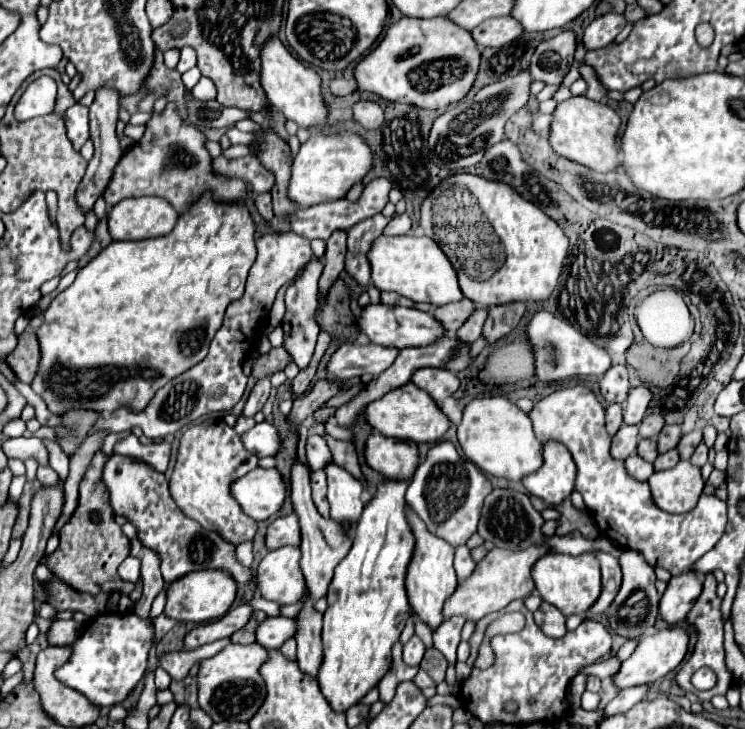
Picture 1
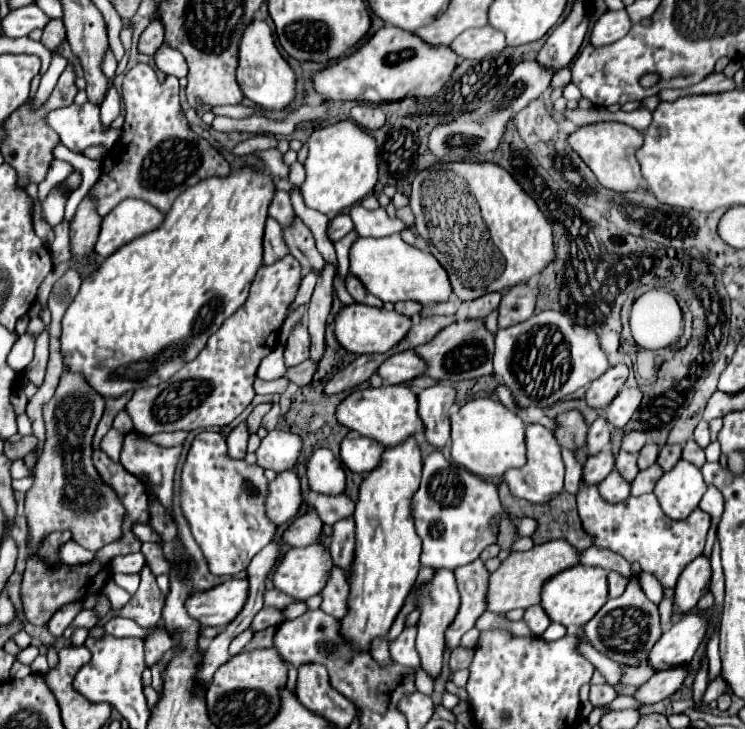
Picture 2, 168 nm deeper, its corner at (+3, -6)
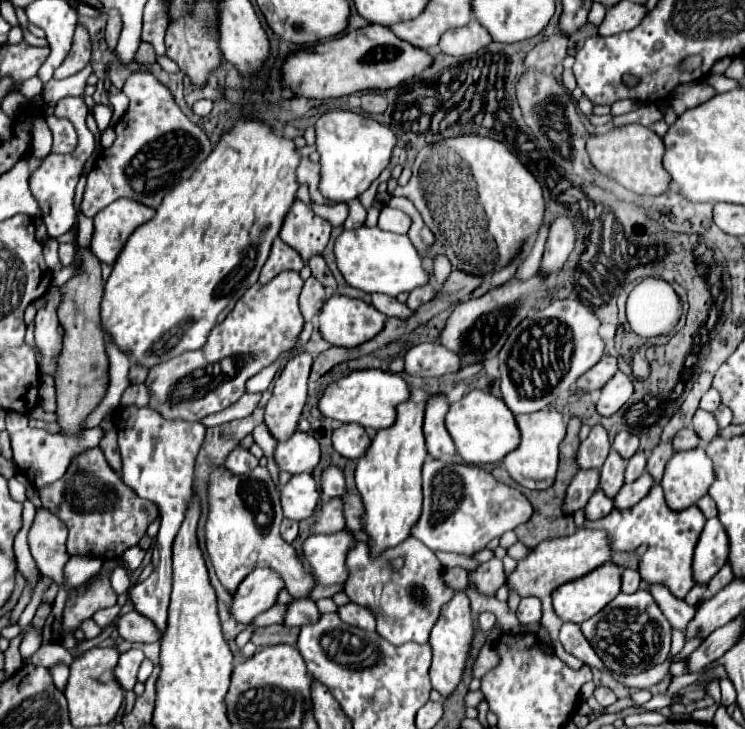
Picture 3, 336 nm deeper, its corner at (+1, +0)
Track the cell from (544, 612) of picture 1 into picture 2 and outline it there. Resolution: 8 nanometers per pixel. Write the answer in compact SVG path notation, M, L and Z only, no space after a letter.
M530 606L524 612L522 620L528 624L528 628L534 632L534 636L540 636L550 626L550 618L546 616L546 612L544 612L542 606Z

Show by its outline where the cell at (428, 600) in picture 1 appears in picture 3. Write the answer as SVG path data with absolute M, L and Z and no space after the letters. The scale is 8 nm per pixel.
M458 590L450 602L446 602L440 610L440 616L430 632L430 648L432 648L432 666L430 666L430 680L432 688L438 690L442 696L450 696L454 688L458 686L462 678L462 670L468 658L470 640L472 640L474 628L472 628L472 612L470 612L470 600L466 592Z

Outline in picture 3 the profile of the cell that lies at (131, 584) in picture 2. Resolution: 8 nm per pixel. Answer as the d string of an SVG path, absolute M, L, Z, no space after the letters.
M134 546L134 548L126 550L126 554L122 554L122 560L124 560L126 574L132 576L132 574L140 568L140 564L142 564L142 560L144 560L144 550L138 548L138 546Z

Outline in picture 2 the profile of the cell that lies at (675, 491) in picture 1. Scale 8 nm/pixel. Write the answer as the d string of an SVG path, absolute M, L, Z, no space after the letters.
M680 460L658 480L654 494L668 518L682 520L698 508L698 502L702 500L706 488L708 486L702 478L700 468Z

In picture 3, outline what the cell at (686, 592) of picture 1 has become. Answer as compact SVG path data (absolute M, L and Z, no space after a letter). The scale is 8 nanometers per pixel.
M712 518L706 522L694 552L692 564L694 584L706 586L724 564L726 564L726 532L722 530L722 524L716 518Z

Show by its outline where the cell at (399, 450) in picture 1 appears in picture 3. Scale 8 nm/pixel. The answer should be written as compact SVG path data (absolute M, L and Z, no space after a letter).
M342 424L334 430L332 442L334 442L334 450L338 454L342 454L344 458L360 460L366 454L366 450L370 448L372 436L366 430L362 430L362 426Z

